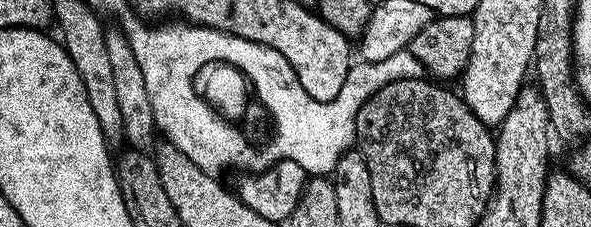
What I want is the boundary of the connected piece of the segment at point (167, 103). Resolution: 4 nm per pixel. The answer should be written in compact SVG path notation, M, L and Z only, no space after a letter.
M138 17L133 18L128 20L126 25L124 24L124 32L136 55L137 64L144 73L145 88L152 105L152 113L156 114L159 122L162 122L162 126L166 127L165 138L174 147L180 149L188 157L188 161L200 165L200 169L204 169L209 175L215 177L221 176L225 170L222 166L224 159L220 159L220 157L224 157L224 153L232 153L232 149L220 147L220 143L218 143L216 151L206 151L206 113L208 113L208 109L198 101L198 97L194 97L194 91L190 85L192 73L202 63L206 63L210 59L230 59L230 61L238 63L240 67L244 67L250 73L250 79L258 79L260 99L264 99L264 103L270 105L272 109L282 109L282 159L296 161L296 165L303 167L307 176L310 177L329 176L336 169L336 161L340 161L343 153L355 146L358 114L364 101L368 101L376 92L384 89L384 85L392 85L392 81L407 78L408 75L408 55L405 50L394 53L385 61L372 61L371 63L358 61L351 66L344 89L340 89L338 96L331 103L321 103L311 97L304 89L304 85L300 85L292 65L286 58L280 53L276 53L276 49L272 49L268 45L260 45L256 41L248 41L244 37L236 37L226 31L218 31L214 27L200 27L189 21L174 21L178 23L166 23L163 27L142 27L143 20Z

